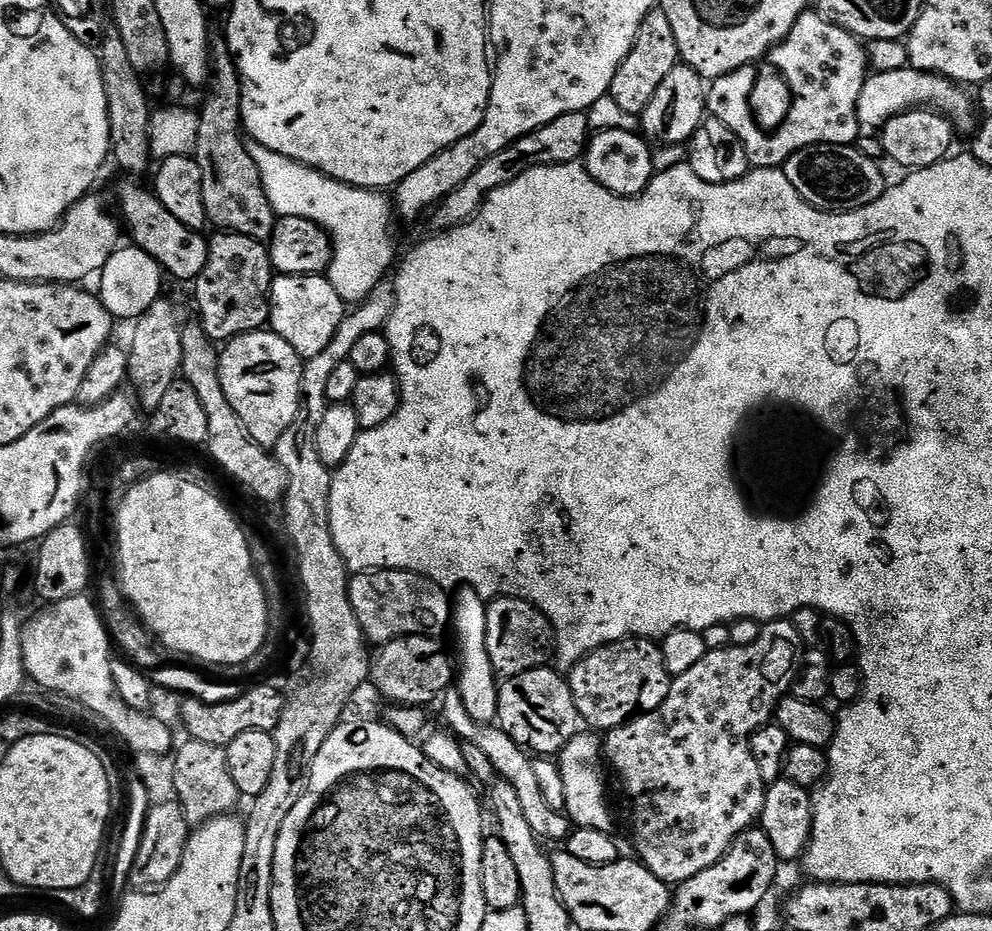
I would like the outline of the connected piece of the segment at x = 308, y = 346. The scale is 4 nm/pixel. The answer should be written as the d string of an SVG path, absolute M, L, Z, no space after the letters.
M327 275L315 276L281 276L272 281L272 314L271 331L277 332L298 353L301 361L314 358L314 354L322 354L330 338L338 334L338 326L345 318L345 297L334 290L331 279Z

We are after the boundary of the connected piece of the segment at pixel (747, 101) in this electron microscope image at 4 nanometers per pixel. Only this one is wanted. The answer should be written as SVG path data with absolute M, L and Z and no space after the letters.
M816 10L804 12L798 18L798 22L794 22L794 26L790 30L790 34L780 44L775 44L768 51L766 64L770 67L765 70L764 76L768 80L772 80L777 76L784 84L776 84L772 88L772 92L768 92L768 88L764 84L760 84L756 88L756 68L749 66L747 68L739 68L725 76L719 76L717 80L711 81L710 87L706 92L706 108L711 116L718 118L718 122L726 122L726 126L730 126L730 130L738 138L738 142L742 142L742 146L746 149L746 158L752 168L779 168L792 157L798 150L802 150L806 146L814 146L815 144L846 144L855 145L856 141L862 135L860 119L858 118L858 98L862 94L862 86L868 81L870 75L870 65L868 63L868 53L865 45L859 36L855 36L853 32L847 32L845 28L840 28L837 24L832 23L827 16Z

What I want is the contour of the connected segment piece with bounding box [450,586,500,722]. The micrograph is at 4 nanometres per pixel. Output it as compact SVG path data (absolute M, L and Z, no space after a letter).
M461 586L454 592L454 611L450 616L451 623L456 623L456 636L460 639L460 660L458 656L458 688L465 694L473 692L476 695L476 704L474 700L474 715L481 722L492 722L496 720L496 711L498 710L498 677L492 668L490 654L486 646L486 634L488 633L488 610L483 596L467 586Z

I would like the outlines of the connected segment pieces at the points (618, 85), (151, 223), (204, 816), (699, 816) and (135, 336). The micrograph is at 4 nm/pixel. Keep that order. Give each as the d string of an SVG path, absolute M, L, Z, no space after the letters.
M657 6L642 18L642 26L638 26L638 38L626 54L622 66L618 66L618 74L614 74L614 82L610 86L608 95L618 102L621 110L626 110L634 118L643 117L646 106L658 94L658 86L662 86L662 81L674 66L681 63L678 42L674 38L674 29L670 27L670 18L666 18L663 8Z
M124 184L116 192L116 200L120 203L123 227L132 231L131 243L157 260L171 279L173 276L176 280L196 281L206 266L208 236L182 226L182 222L178 222L178 218L174 218L174 214L170 214L170 210L166 210L166 206L162 206L160 199L149 189L147 192L144 188Z
M187 739L181 747L175 749L174 784L175 797L190 826L199 826L216 816L229 815L235 811L234 806L240 802L241 794L230 777L226 766L225 747L219 744L198 742Z
M791 619L767 621L761 627L756 641L746 646L731 645L722 650L708 651L706 658L702 658L702 662L697 662L692 669L686 670L686 674L675 677L669 683L668 693L662 706L658 706L652 712L645 712L634 720L629 720L627 724L611 729L605 735L608 737L603 737L603 755L610 768L610 763L612 763L613 770L620 775L620 780L624 783L624 792L632 799L632 828L636 831L637 853L635 852L635 855L640 863L650 870L650 874L654 874L665 884L679 886L682 882L694 878L694 874L702 874L702 870L717 864L731 850L736 839L759 821L764 805L766 785L762 782L761 772L758 771L758 762L754 762L754 754L750 754L750 742L752 735L775 717L776 707L779 706L781 700L791 693L792 683L796 677L796 665L801 655L800 635Z
M161 298L135 321L132 332L132 348L128 353L128 380L136 387L135 399L139 407L155 413L159 409L166 389L181 375L182 366L182 319L180 312L167 298Z

